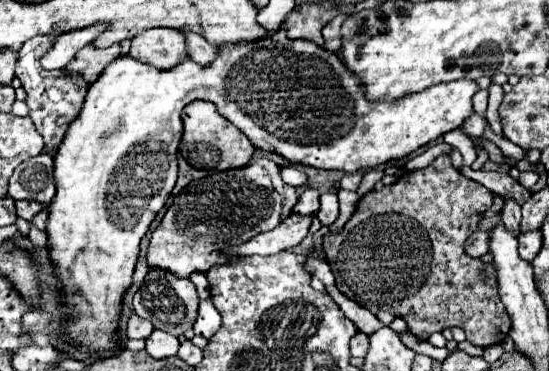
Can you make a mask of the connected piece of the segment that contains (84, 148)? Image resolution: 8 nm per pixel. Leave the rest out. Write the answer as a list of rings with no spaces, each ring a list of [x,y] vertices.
[[[278,29],[274,35],[258,39],[258,41],[250,41],[250,43],[226,43],[222,47],[218,47],[218,55],[214,57],[214,61],[206,67],[194,63],[194,59],[186,57],[182,59],[182,63],[178,63],[178,67],[172,67],[170,71],[158,71],[156,67],[150,67],[150,63],[142,63],[130,55],[120,57],[116,61],[110,63],[110,67],[104,69],[104,73],[100,75],[100,79],[96,83],[90,85],[88,93],[86,93],[86,101],[82,107],[82,113],[78,115],[78,119],[68,127],[66,131],[66,139],[62,143],[62,147],[58,147],[58,155],[54,155],[54,177],[56,177],[56,195],[52,199],[52,203],[48,205],[50,215],[48,215],[48,245],[50,245],[50,259],[56,267],[58,279],[64,287],[66,293],[66,303],[68,307],[74,311],[70,323],[66,325],[66,333],[68,339],[72,339],[76,345],[80,345],[82,349],[88,351],[98,351],[98,353],[108,353],[116,347],[116,321],[120,317],[120,305],[122,305],[122,295],[124,291],[130,287],[132,283],[132,273],[134,273],[134,265],[140,253],[140,239],[146,235],[146,231],[150,229],[150,223],[154,221],[154,217],[158,215],[158,211],[164,207],[166,199],[170,197],[174,185],[176,185],[176,175],[178,175],[178,163],[176,163],[176,153],[178,153],[178,145],[180,145],[180,137],[182,137],[182,109],[196,101],[210,101],[218,107],[218,113],[224,115],[232,125],[236,125],[240,131],[244,131],[248,135],[248,139],[252,141],[254,147],[276,153],[292,163],[300,163],[300,165],[310,165],[310,167],[318,167],[318,169],[340,169],[346,173],[358,171],[358,169],[374,169],[390,159],[402,159],[406,155],[410,155],[412,151],[416,151],[418,147],[438,139],[440,135],[444,135],[446,131],[458,129],[470,113],[474,113],[472,109],[472,95],[478,91],[478,85],[474,81],[450,81],[450,83],[438,83],[432,85],[420,93],[412,93],[406,95],[398,101],[370,101],[364,95],[364,87],[358,75],[354,75],[338,55],[326,51],[324,47],[318,47],[316,43],[310,41],[294,41],[290,37],[286,37],[286,31]]]

